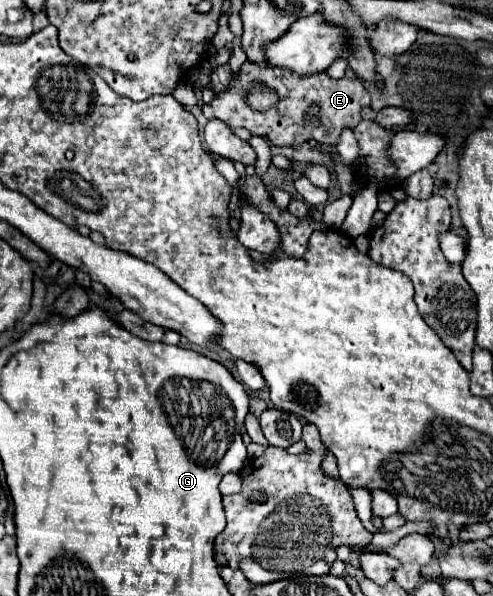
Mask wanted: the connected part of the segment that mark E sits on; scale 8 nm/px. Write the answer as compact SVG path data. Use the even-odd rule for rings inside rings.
M245 62L239 76L231 80L231 90L215 94L213 102L203 106L203 116L207 120L217 118L229 124L231 128L243 126L251 134L269 140L273 146L293 146L309 140L317 140L317 144L335 146L339 140L339 134L345 128L353 130L361 122L361 108L369 106L369 102L371 102L369 92L365 90L363 82L357 78L353 70L347 70L345 78L335 80L335 78L329 78L327 72L299 76L295 72L273 72L271 68L257 68L255 64ZM259 76L267 76L269 88L273 88L279 98L277 104L265 112L251 108L243 98L243 94L247 94L249 88L253 88L253 84L259 82ZM311 106L319 106L319 114L307 120L307 110Z

